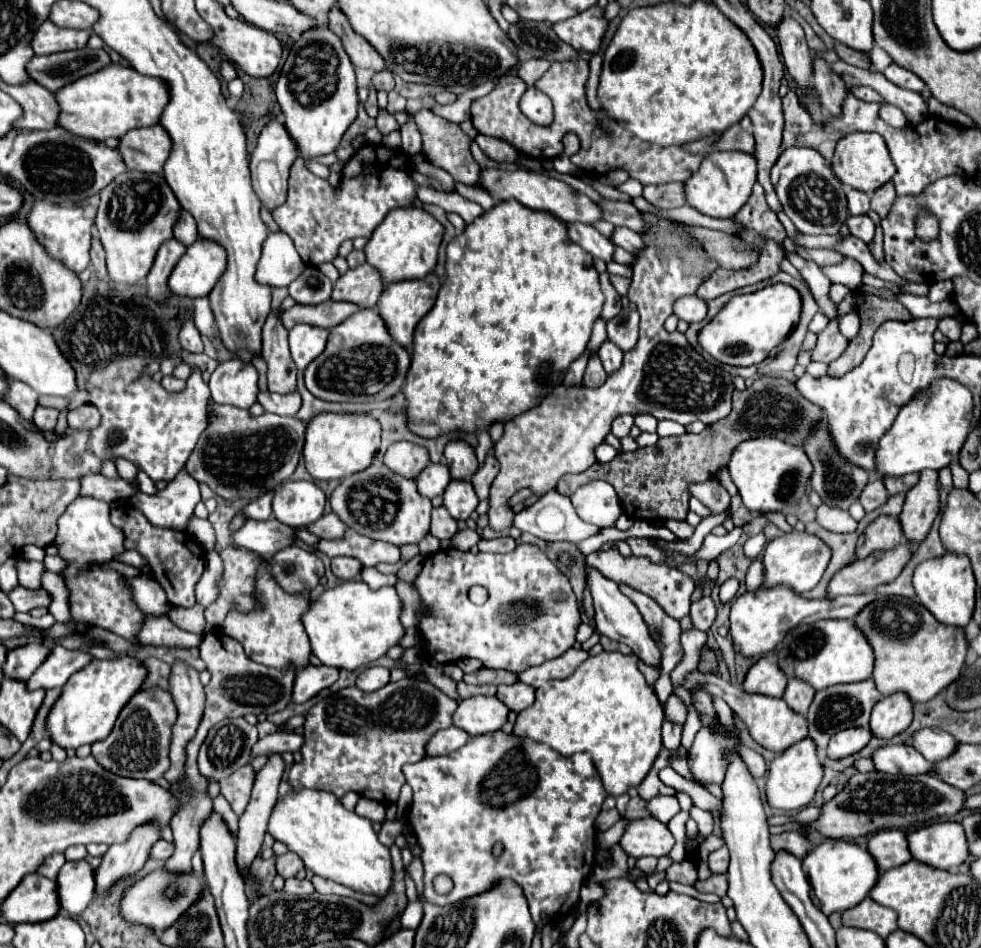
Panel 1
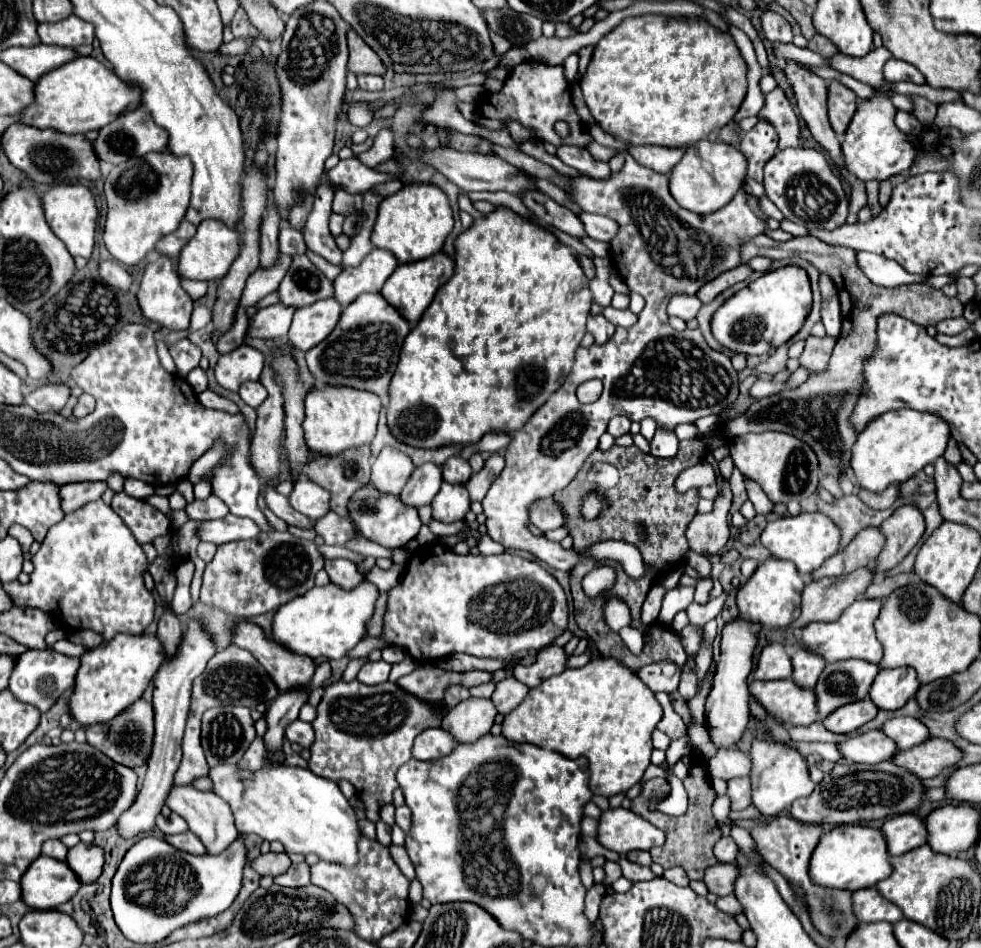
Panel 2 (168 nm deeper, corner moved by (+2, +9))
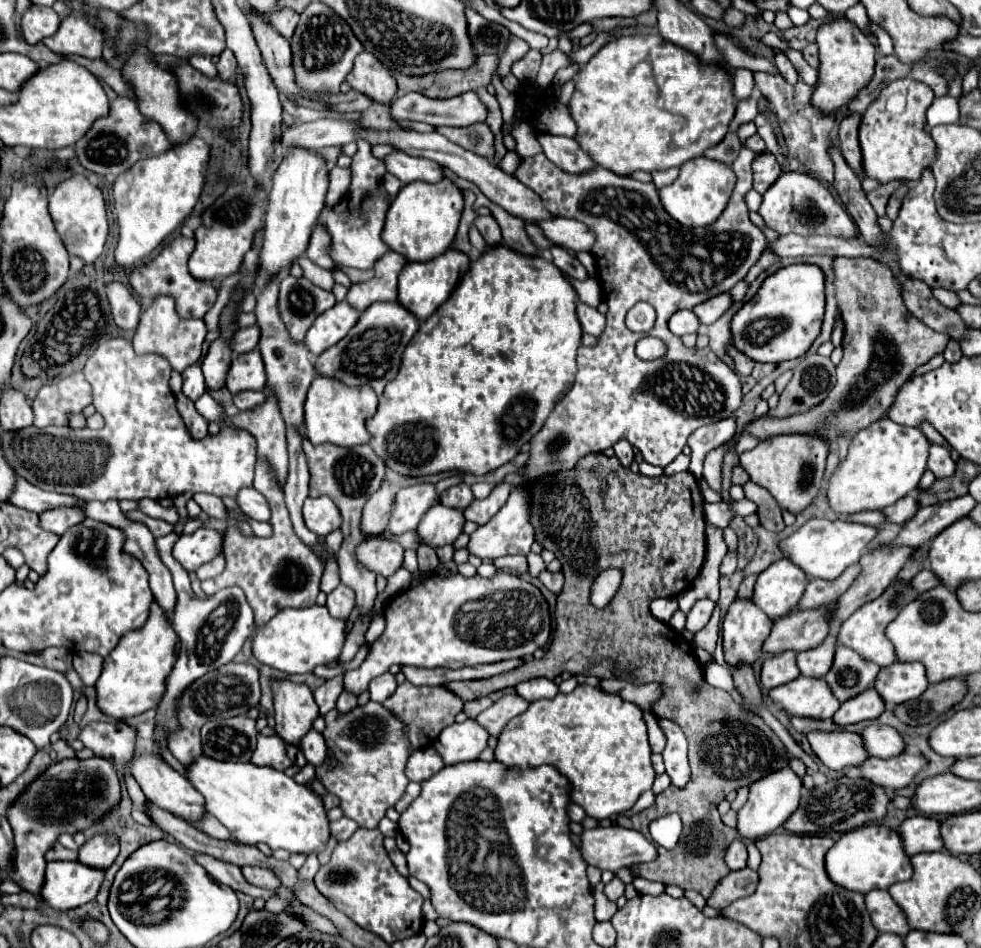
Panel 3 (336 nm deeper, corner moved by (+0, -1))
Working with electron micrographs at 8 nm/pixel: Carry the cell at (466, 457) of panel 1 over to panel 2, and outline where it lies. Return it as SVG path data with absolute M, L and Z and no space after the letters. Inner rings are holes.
M459 455L449 457L443 463L441 469L443 469L443 479L449 481L449 483L465 483L471 477L471 473L473 473L469 461L463 459L463 457L459 457Z

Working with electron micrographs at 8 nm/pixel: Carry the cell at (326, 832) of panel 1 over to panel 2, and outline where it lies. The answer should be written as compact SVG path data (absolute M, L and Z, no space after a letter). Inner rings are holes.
M235 765L211 767L213 791L229 803L239 833L255 833L265 841L281 841L287 853L317 855L327 863L355 867L359 859L359 819L349 801L331 779L317 777L309 769L273 765L255 773L241 771Z

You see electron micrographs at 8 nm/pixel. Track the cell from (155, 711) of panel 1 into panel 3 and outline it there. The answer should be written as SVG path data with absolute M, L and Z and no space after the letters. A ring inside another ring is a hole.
M89 723L81 729L79 739L101 757L111 757L125 765L135 753L135 729L125 723Z

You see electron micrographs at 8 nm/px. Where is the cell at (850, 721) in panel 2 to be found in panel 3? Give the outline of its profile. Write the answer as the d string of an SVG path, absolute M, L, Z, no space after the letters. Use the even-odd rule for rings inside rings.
M871 687L869 691L863 691L861 695L849 699L849 703L843 703L839 711L833 715L833 721L837 725L849 725L859 723L867 719L877 719L885 711L885 703L881 695Z

